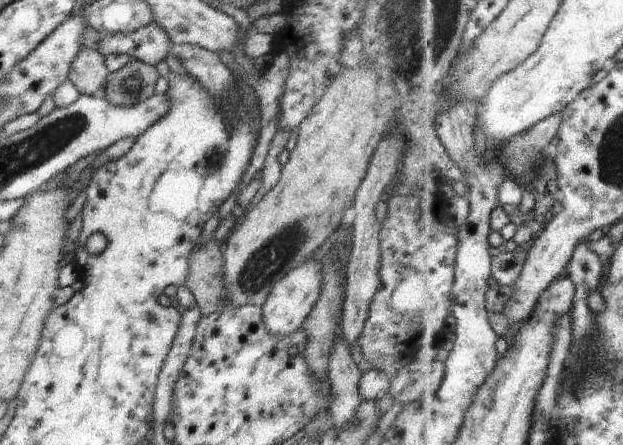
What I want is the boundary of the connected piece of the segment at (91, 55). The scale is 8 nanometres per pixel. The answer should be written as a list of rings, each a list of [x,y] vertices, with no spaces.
[[[82,48],[78,57],[74,57],[68,80],[80,92],[92,96],[103,88],[110,71],[106,67],[105,56],[97,50]]]

